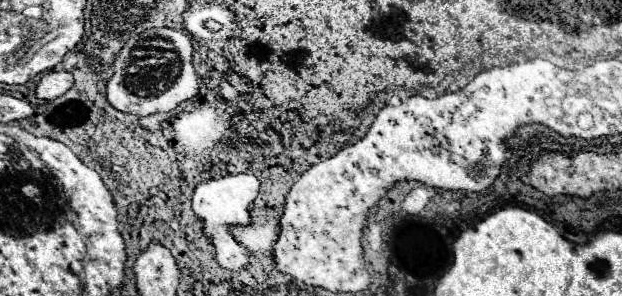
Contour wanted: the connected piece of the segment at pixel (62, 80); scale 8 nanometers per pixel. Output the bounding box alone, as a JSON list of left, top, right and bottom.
[36,70,74,100]

